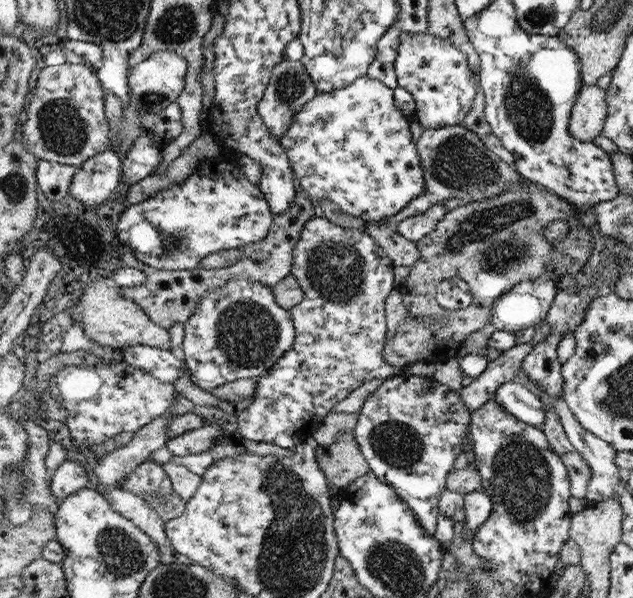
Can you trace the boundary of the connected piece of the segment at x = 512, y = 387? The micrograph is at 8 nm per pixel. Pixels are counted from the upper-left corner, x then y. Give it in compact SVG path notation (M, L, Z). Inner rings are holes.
M513 380L500 384L495 391L493 400L500 402L502 406L514 417L520 418L528 425L538 426L545 423L545 413L548 406L534 391L524 387Z

